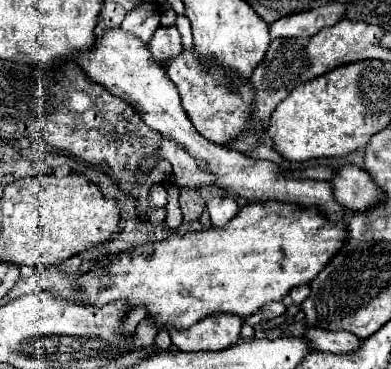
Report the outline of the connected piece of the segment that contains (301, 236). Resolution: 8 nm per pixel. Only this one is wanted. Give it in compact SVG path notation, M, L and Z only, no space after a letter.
M247 204L241 208L241 212L223 228L207 228L201 232L187 232L185 236L179 236L177 232L171 234L171 238L163 240L163 242L153 242L153 244L145 244L145 246L137 246L131 252L121 252L113 258L107 256L99 256L97 260L89 262L85 272L81 272L81 276L75 280L85 296L87 304L101 304L105 306L107 302L115 302L119 298L127 298L129 300L129 308L135 308L137 304L145 304L149 310L149 316L157 316L157 328L189 328L195 322L199 322L201 318L219 314L219 312L231 312L231 314L239 314L243 318L259 312L267 302L273 300L283 300L293 288L301 286L301 284L309 284L323 268L325 264L331 262L331 256L335 256L335 252L339 252L339 248L343 248L343 240L347 240L347 226L341 220L339 224L331 224L327 220L327 216L323 216L323 212L307 212L307 208L283 208L283 204Z

